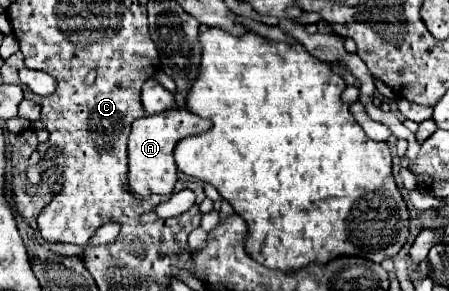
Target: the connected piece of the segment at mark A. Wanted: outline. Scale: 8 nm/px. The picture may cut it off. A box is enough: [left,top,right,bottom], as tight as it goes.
[128,107,212,197]

